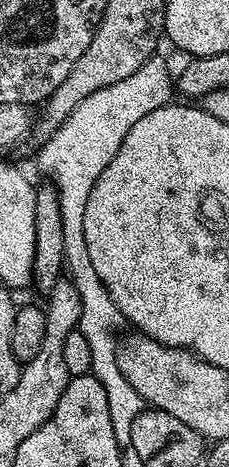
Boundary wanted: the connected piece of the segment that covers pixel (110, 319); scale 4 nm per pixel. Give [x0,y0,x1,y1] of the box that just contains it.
[38,53,172,447]

